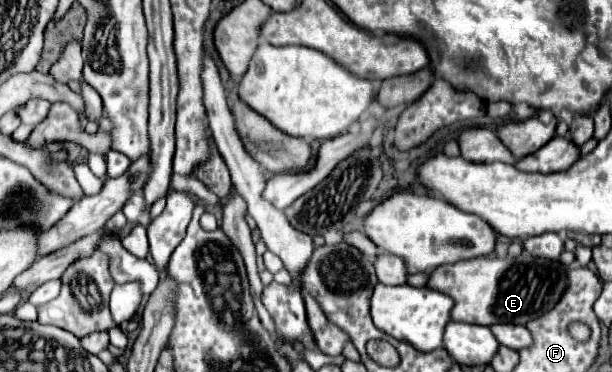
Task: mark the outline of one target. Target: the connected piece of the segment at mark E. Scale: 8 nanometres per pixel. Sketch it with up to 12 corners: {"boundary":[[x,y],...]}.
{"boundary":[[482,256],[434,268],[452,320],[526,324],[566,288],[560,262]]}

